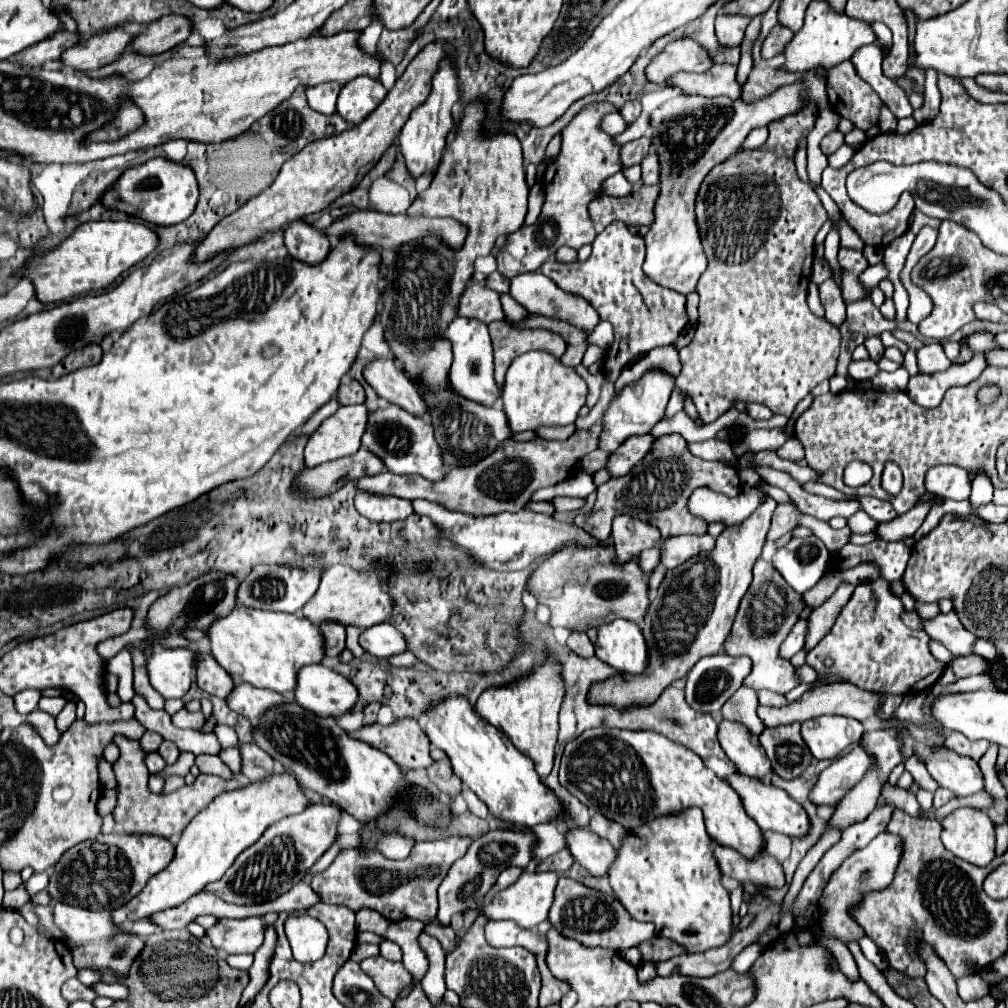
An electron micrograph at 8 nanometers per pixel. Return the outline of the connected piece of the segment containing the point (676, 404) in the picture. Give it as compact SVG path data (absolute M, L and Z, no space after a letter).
M675 388L673 392L671 392L671 400L669 400L669 406L667 406L667 418L669 416L673 416L673 414L677 414L679 410L683 410L685 408L685 398L683 398L683 394Z

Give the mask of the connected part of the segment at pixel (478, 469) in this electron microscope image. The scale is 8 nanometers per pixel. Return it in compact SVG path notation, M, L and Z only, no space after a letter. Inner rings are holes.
M603 422L593 424L589 430L575 430L567 440L541 440L533 438L527 442L507 440L491 456L477 462L475 466L447 468L447 476L439 482L425 480L423 476L397 476L391 472L381 472L377 476L365 476L359 480L359 488L365 492L389 494L407 500L423 498L445 506L447 510L457 510L473 516L499 514L499 512L519 512L535 490L553 486L571 476L583 456L599 448L599 436L603 432Z

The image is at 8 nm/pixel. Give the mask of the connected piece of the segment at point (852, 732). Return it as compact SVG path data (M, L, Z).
M819 716L803 722L801 734L817 760L833 760L849 744L861 740L863 724L843 716Z

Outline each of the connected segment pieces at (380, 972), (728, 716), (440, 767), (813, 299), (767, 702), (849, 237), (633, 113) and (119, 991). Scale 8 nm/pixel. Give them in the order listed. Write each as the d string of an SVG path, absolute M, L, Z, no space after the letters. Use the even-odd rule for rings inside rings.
M383 956L365 958L365 974L369 974L383 996L397 1000L399 992L411 984L413 976L405 970L403 962L391 962Z
M741 686L731 696L731 700L723 706L721 716L725 720L737 720L737 722L745 724L753 734L759 734L759 732L763 732L765 724L757 716L757 706L759 706L759 702L755 698L755 690Z
M443 758L439 762L433 762L427 768L427 776L429 776L431 784L435 784L439 792L451 796L451 800L461 794L461 780L459 780L459 776L453 774L451 762L447 758Z
M813 282L809 284L809 294L807 294L807 302L809 302L809 308L811 308L811 312L813 312L815 316L819 316L819 318L823 318L823 316L825 316L823 304L821 304L821 300L819 300L819 292L817 292L817 286L815 286Z
M761 690L759 692L759 702L763 706L785 706L787 704L785 696L781 696L777 692L769 692L769 690Z
M843 218L839 224L839 234L841 234L841 246L843 248L851 248L851 250L859 250L859 252L865 248L863 240L859 240L859 236L853 232L853 228L849 228L849 224L845 224Z
M639 100L627 102L619 112L623 114L623 118L625 118L627 124L633 124L633 122L639 118L639 114L641 114L641 102L639 102Z
M95 984L93 990L99 994L99 996L109 996L113 1000L127 1000L129 996L129 988L125 984Z

